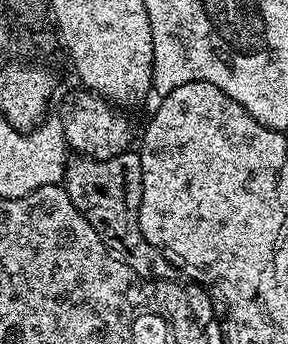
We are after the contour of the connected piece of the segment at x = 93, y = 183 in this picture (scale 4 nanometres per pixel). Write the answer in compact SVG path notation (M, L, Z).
M125 153L113 159L86 159L83 157L69 158L64 167L64 191L74 201L78 213L90 221L90 225L104 238L104 244L112 250L112 254L120 256L125 265L140 277L160 277L169 270L170 264L158 248L152 247L150 241L140 228L140 202L142 201L142 165L139 154Z

